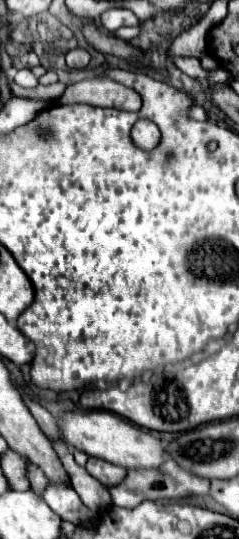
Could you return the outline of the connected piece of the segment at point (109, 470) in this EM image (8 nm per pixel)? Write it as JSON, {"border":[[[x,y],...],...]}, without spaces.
{"border":[[[89,458],[85,468],[87,468],[87,472],[91,476],[95,476],[107,488],[113,488],[113,486],[121,484],[125,480],[125,476],[127,476],[127,470],[123,466],[115,466],[111,462],[101,460],[101,458]]]}

